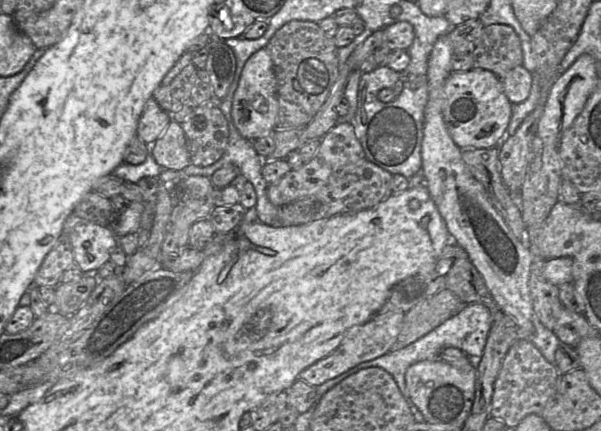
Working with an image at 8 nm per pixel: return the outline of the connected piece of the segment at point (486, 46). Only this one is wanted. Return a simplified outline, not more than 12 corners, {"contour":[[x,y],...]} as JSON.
{"contour":[[503,24],[483,28],[473,68],[499,79],[523,63],[519,37]]}

